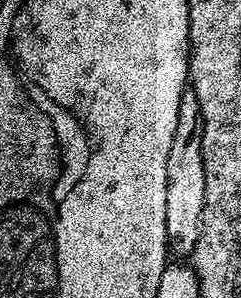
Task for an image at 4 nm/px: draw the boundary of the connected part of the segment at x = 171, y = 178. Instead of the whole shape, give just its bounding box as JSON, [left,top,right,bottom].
[166,91,206,257]

